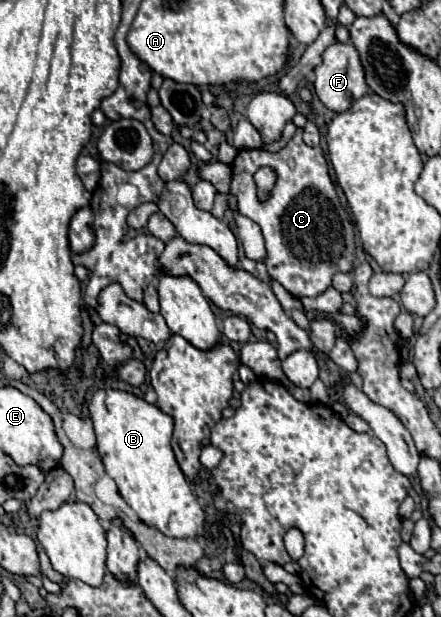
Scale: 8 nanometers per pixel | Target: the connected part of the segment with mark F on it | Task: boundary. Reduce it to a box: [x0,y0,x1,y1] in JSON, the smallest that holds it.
[314,42,368,112]

